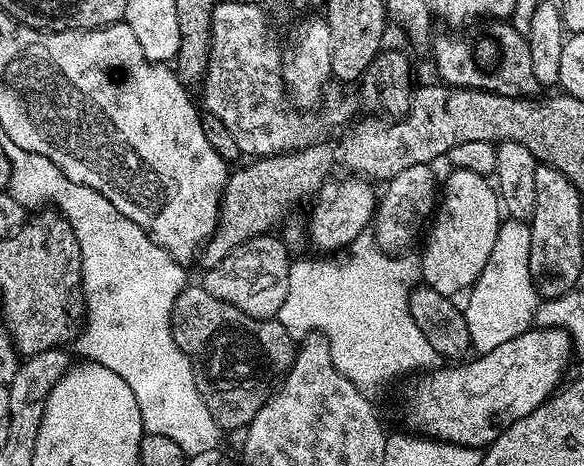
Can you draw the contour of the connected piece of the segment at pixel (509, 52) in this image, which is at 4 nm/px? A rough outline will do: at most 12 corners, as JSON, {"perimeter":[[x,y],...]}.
{"perimeter":[[481,19],[432,38],[442,82],[532,98],[524,32]]}

